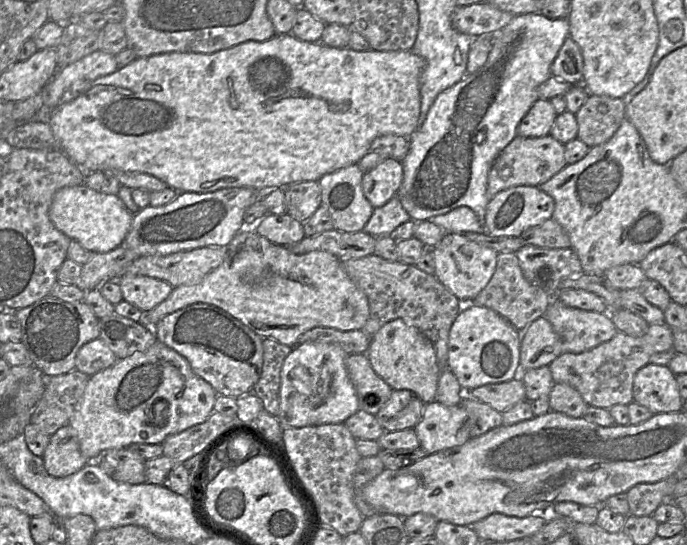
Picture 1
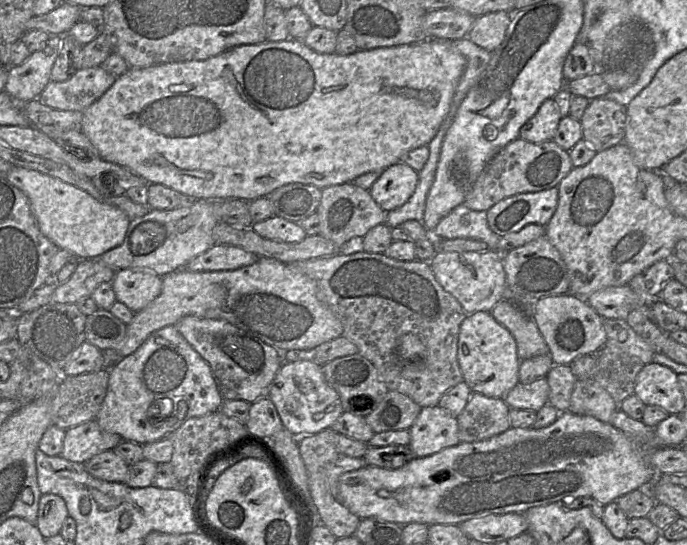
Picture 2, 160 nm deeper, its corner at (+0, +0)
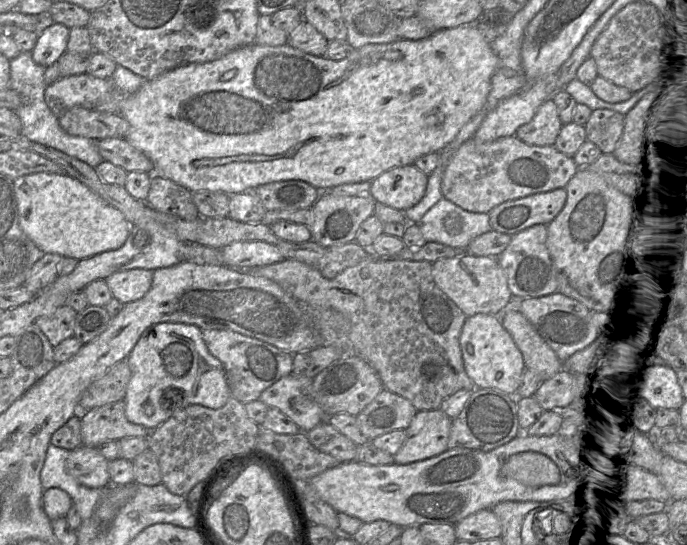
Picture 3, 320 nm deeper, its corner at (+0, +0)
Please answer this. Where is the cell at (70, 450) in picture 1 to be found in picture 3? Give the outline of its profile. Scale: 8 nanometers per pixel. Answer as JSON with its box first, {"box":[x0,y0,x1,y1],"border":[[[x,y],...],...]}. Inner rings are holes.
{"box":[81,401,150,448],"border":[[[123,401],[105,404],[86,412],[81,419],[81,440],[86,447],[98,448],[105,442],[118,441],[124,437],[148,437],[150,431],[142,425],[130,422],[125,416]]]}

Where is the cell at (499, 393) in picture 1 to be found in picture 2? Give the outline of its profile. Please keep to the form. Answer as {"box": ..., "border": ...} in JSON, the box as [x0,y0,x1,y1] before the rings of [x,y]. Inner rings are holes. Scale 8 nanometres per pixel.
{"box":[503,377,549,411],"border":[[[545,377],[529,384],[518,383],[503,400],[511,409],[539,411],[548,403],[549,385]]]}

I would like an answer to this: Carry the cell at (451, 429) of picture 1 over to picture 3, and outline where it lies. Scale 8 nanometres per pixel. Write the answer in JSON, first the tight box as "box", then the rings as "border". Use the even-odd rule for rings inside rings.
{"box":[394,408,452,464],"border":[[[440,408],[418,411],[405,429],[406,440],[394,463],[408,464],[437,456],[448,449],[452,421]]]}

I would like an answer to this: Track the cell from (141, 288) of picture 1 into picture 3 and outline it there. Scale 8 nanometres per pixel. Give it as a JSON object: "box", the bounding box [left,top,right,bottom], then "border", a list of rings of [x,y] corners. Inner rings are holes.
{"box":[105,269,153,305],"border":[[[147,269],[115,272],[105,279],[113,298],[123,305],[144,297],[151,288],[152,280],[153,271]]]}

